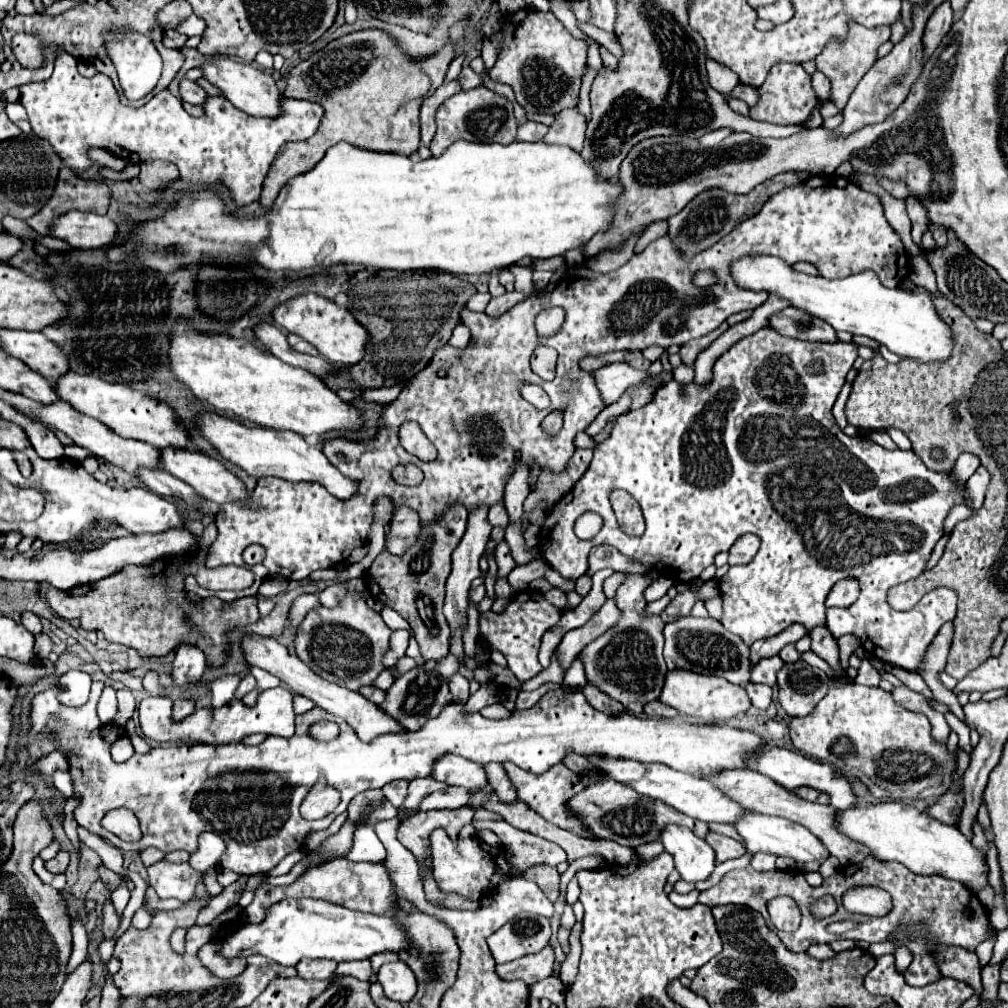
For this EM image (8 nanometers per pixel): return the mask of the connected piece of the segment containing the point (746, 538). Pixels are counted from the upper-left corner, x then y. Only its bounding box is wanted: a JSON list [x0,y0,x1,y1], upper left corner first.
[728,534,760,566]

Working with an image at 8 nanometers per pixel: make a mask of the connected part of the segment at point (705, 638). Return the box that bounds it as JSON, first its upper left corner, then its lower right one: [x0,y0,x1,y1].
[664,616,750,684]

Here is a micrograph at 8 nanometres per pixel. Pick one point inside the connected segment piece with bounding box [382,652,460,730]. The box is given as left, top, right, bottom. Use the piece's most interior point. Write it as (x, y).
(422, 693)

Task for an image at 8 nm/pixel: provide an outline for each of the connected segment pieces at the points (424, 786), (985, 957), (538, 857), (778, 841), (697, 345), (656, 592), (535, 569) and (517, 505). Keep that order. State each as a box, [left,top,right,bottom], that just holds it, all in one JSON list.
[[400,776,450,810],[976,928,996,966],[472,820,566,868],[734,810,828,862],[680,322,728,364],[644,576,674,602],[508,558,548,590],[504,464,530,522]]

